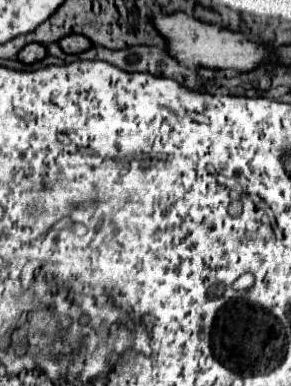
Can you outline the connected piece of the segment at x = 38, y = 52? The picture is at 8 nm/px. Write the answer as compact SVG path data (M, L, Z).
M30 43L30 45L26 45L26 47L18 53L18 61L26 63L26 65L30 65L30 63L34 63L34 61L40 61L40 59L44 59L44 57L46 57L46 47L44 47L44 45L38 45L38 43Z

